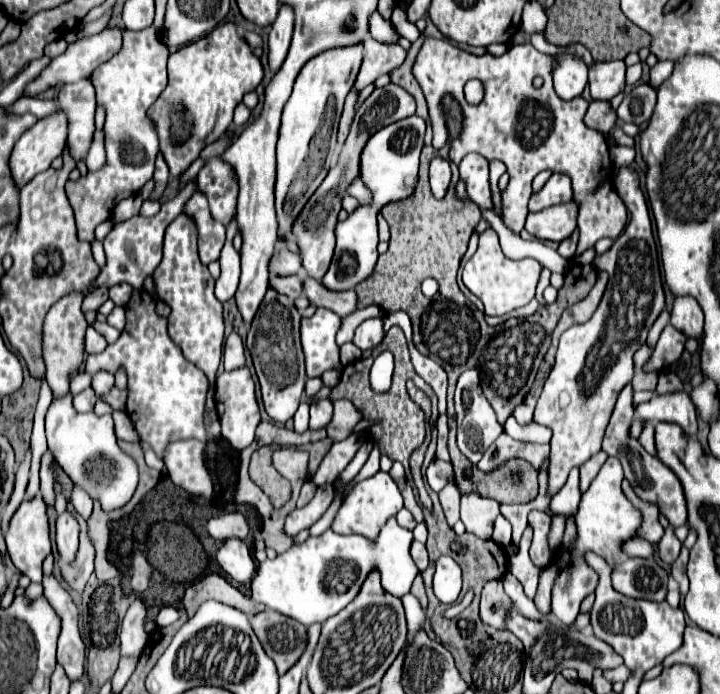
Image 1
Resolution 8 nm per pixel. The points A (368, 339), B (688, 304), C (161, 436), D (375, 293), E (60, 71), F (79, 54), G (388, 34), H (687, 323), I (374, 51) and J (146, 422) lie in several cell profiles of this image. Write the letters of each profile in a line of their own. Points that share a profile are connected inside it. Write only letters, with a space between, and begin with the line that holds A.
A
B H
C J
D
E F
G
I

